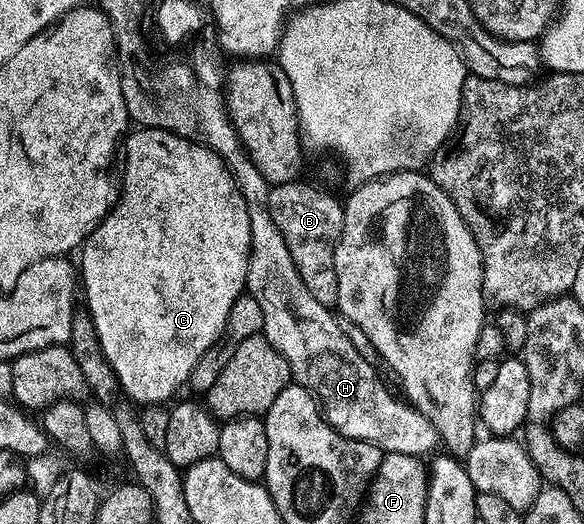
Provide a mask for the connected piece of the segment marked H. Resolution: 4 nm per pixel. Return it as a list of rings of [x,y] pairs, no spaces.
[[[224,133],[224,141],[220,141],[220,149],[232,157],[232,165],[240,169],[240,180],[244,181],[244,189],[240,192],[244,198],[245,207],[252,205],[252,214],[249,215],[250,239],[252,240],[252,251],[248,255],[248,283],[246,286],[247,296],[258,299],[258,307],[262,307],[262,319],[264,328],[262,336],[271,343],[286,359],[286,363],[292,372],[292,381],[301,385],[307,393],[316,398],[316,404],[319,405],[321,413],[324,414],[324,420],[341,433],[343,437],[353,437],[356,441],[370,441],[373,445],[380,446],[384,453],[405,453],[411,457],[420,457],[424,453],[431,454],[432,448],[437,448],[438,438],[436,429],[412,405],[403,400],[395,401],[390,394],[384,390],[382,382],[376,378],[375,369],[366,361],[362,354],[356,350],[356,345],[339,329],[332,325],[327,329],[320,321],[315,321],[312,317],[299,317],[292,310],[292,301],[288,298],[288,292],[291,291],[291,281],[297,280],[296,270],[292,268],[290,251],[282,239],[278,227],[274,227],[274,219],[270,219],[268,210],[268,190],[270,188],[264,176],[256,170],[254,163],[248,165],[250,158],[244,161],[246,157],[240,157],[236,149],[228,149],[228,133]]]

